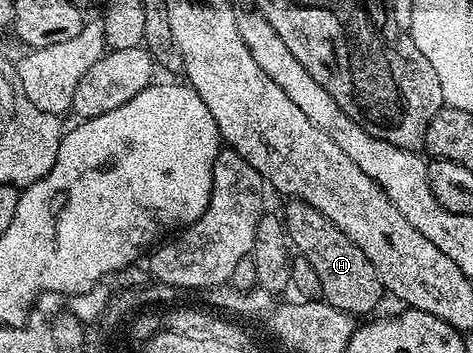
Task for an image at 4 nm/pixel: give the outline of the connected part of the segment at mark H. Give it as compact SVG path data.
M297 198L291 199L287 204L290 205L287 206L286 212L284 211L286 234L290 237L293 251L308 258L308 262L312 262L312 267L316 269L316 275L320 277L322 299L349 316L369 317L369 312L381 302L382 296L384 297L384 289L364 250L360 250L360 246L356 246L356 242L352 242L352 238L348 238L344 230L324 218L324 214L320 214L320 210L310 204L305 204Z

